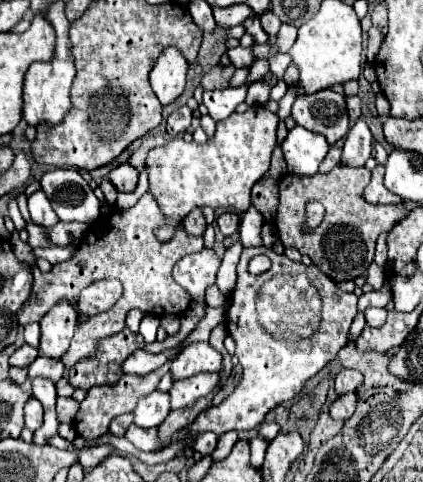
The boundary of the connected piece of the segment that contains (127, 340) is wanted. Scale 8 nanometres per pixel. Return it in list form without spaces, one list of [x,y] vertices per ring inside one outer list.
[[[124,328],[110,338],[102,338],[102,342],[98,342],[98,352],[90,358],[82,358],[82,362],[70,368],[66,376],[70,378],[70,384],[74,388],[82,388],[82,390],[90,390],[92,386],[102,386],[102,384],[108,386],[116,384],[124,374],[122,362],[134,350],[144,346],[146,342],[140,334]]]

